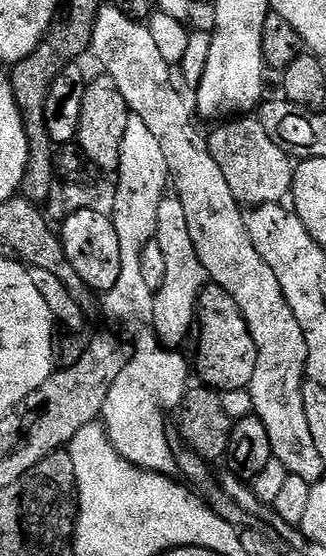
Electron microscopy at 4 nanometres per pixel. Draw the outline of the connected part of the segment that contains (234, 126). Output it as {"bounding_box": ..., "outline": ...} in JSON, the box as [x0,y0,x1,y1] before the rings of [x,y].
{"bounding_box":[209,115,294,207],"outline":[[[246,115],[241,119],[230,119],[219,124],[214,134],[209,134],[210,153],[216,159],[220,171],[224,171],[224,179],[228,179],[228,187],[232,187],[232,195],[246,207],[260,205],[276,205],[291,196],[294,188],[294,170],[290,154],[286,153],[270,138],[268,131],[264,131],[261,120]]]}

